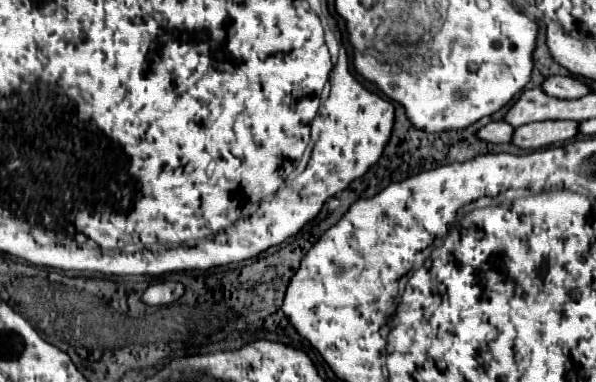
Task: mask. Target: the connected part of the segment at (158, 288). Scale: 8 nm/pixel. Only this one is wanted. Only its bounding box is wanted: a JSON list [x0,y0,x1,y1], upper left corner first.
[141,281,183,305]

